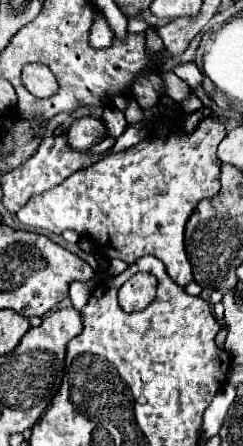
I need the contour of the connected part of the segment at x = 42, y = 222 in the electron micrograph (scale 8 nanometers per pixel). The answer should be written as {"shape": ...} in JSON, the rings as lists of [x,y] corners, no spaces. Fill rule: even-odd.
{"shape":[[[161,117],[153,121],[151,131],[153,135],[147,135],[137,145],[107,155],[101,159],[101,163],[95,163],[93,167],[87,167],[85,171],[75,171],[65,179],[65,183],[59,183],[53,187],[53,191],[43,191],[41,195],[33,195],[21,211],[17,211],[17,219],[31,227],[31,229],[45,229],[51,233],[63,233],[65,229],[71,229],[79,233],[79,237],[87,241],[95,241],[97,247],[107,253],[111,259],[123,259],[127,265],[135,263],[143,255],[155,255],[161,259],[167,267],[169,277],[185,287],[193,281],[191,263],[185,253],[185,223],[199,201],[213,199],[219,191],[219,167],[221,161],[217,157],[217,147],[227,135],[225,123],[219,119],[203,119],[195,131],[185,133],[181,131],[169,117]]]}

